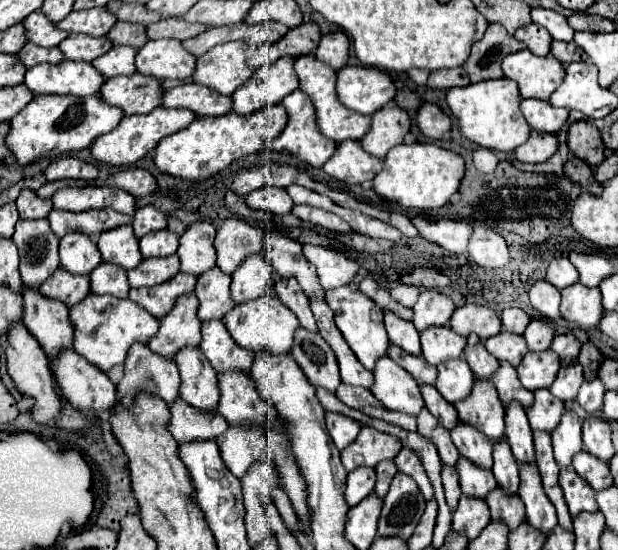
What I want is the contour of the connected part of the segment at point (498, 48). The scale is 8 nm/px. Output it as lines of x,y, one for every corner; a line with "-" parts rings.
488,25
484,37
472,45
470,57
464,61
464,69
470,77
470,83
486,81
486,79
500,79
502,69
500,63
506,55
524,49
522,41
514,41
512,35
506,33
502,25

